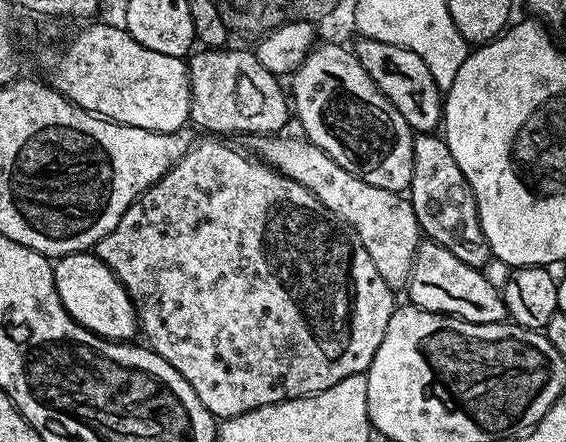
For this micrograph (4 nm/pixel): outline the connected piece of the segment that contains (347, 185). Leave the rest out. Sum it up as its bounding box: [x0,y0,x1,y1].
[254,136,421,288]

